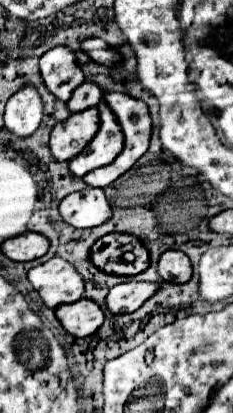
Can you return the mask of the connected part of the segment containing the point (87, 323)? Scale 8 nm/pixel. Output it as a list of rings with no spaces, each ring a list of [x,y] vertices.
[[[81,299],[71,305],[61,305],[55,309],[57,319],[73,337],[93,335],[105,321],[105,313],[91,299]]]

